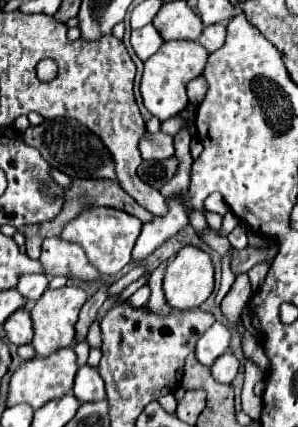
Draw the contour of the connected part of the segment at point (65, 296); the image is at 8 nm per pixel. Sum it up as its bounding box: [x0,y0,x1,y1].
[32,287,86,357]

